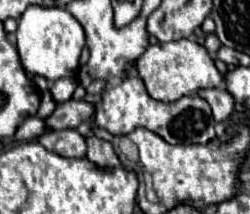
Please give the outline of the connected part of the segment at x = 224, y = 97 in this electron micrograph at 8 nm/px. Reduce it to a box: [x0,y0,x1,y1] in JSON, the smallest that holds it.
[198,86,234,122]

